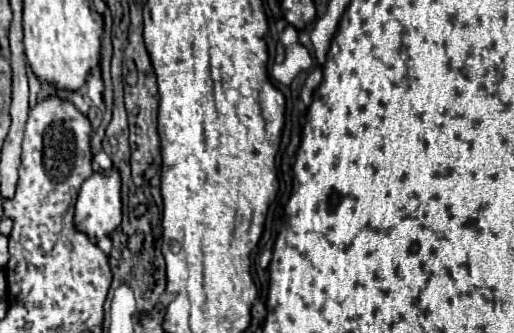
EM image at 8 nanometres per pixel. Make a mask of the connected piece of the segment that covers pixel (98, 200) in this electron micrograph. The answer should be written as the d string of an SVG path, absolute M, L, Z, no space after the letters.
M116 168L94 172L80 188L80 194L76 198L74 206L74 226L78 232L84 232L90 242L98 244L102 238L112 236L112 232L120 226L122 214L120 214L122 202L120 202L120 174Z

